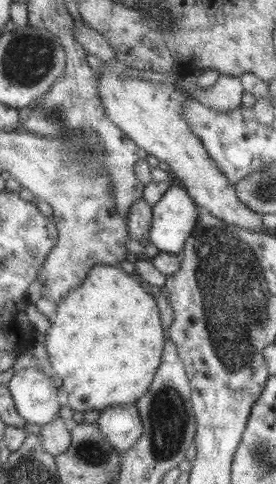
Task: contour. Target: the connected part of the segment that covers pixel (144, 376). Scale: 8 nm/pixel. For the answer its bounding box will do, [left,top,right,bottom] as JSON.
[45,265,166,410]

